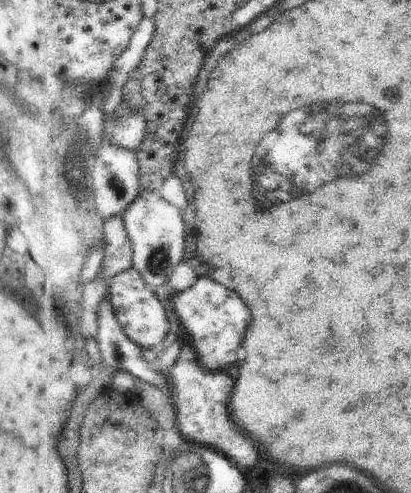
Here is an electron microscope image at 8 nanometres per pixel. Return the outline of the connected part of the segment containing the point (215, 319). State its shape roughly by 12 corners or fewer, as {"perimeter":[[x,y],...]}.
{"perimeter":[[210,276],[175,310],[210,371],[236,365],[252,309]]}

